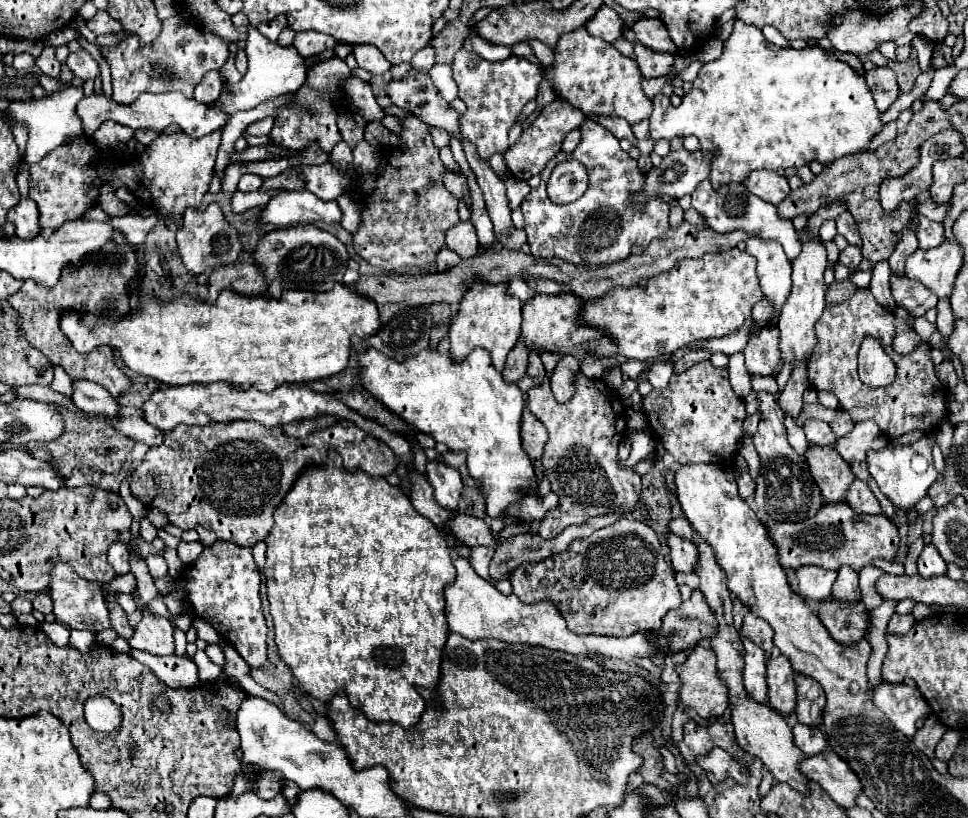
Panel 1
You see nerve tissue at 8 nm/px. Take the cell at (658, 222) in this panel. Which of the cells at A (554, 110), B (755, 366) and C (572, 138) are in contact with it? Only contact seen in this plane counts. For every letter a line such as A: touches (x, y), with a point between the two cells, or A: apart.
A: touches (549, 160)
B: apart
C: touches (576, 146)

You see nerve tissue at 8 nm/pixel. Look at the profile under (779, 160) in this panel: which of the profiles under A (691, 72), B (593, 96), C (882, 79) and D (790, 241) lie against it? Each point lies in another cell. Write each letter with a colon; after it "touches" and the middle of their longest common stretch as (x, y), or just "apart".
A: touches (697, 74)
B: touches (652, 109)
C: touches (870, 94)
D: touches (722, 184)

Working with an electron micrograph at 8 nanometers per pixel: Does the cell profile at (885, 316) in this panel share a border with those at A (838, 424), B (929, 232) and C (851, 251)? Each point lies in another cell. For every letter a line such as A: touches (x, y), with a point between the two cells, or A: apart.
A: touches (848, 412)
B: apart
C: apart

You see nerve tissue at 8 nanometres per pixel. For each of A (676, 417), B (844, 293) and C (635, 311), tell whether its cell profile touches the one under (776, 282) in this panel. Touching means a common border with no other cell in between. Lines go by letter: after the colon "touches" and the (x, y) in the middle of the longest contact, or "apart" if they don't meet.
A: apart
B: apart
C: touches (755, 271)

